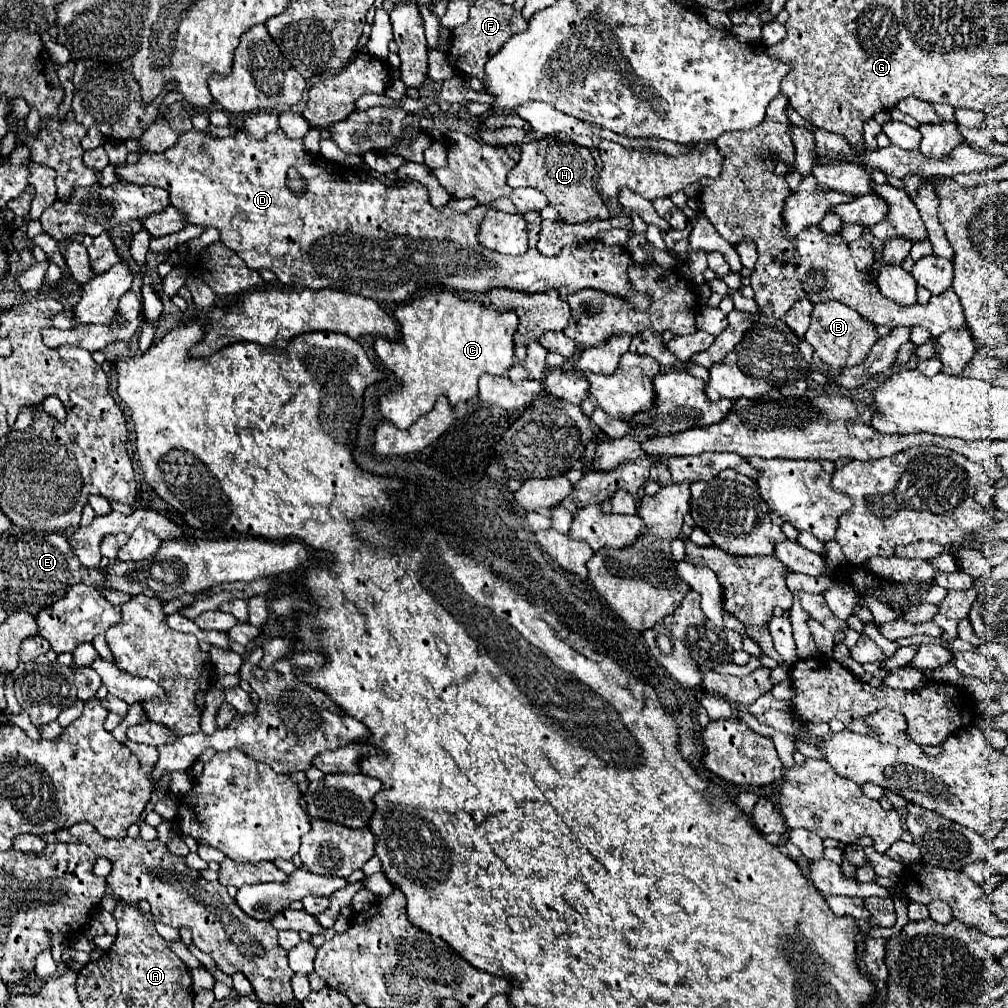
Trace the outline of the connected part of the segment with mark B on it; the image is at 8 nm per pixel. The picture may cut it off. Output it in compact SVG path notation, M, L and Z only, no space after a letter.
M828 301L828 303L818 303L812 309L810 315L810 327L806 331L806 341L814 347L814 353L828 365L844 369L844 367L856 367L864 361L866 353L878 341L880 335L876 331L874 335L874 325L866 321L858 311L846 307L844 303Z

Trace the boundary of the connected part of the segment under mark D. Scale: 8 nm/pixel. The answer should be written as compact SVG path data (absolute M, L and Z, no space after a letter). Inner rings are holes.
M240 129L232 137L212 137L198 131L188 131L178 137L176 145L162 153L142 153L134 165L116 167L116 177L134 185L156 185L170 193L170 205L186 215L188 225L200 225L204 229L214 227L220 231L220 241L232 249L248 267L270 269L280 283L292 287L302 285L306 289L336 289L356 295L370 297L374 301L400 303L412 295L424 291L468 291L484 293L492 287L508 287L518 291L546 291L566 287L570 293L582 289L598 289L608 295L616 295L630 303L634 311L646 311L652 303L648 293L638 293L628 279L630 253L626 247L606 245L598 241L572 243L562 247L554 257L544 257L538 249L540 213L528 211L528 251L518 257L496 255L494 251L482 249L476 243L476 231L480 219L484 219L488 207L478 205L468 213L456 213L450 207L434 209L428 203L428 191L418 181L402 181L398 185L386 185L380 179L362 179L350 167L334 165L322 157L312 157L302 139L290 139L282 129L268 133L258 141L246 129ZM294 167L302 173L308 183L308 191L296 197L288 187L288 169Z

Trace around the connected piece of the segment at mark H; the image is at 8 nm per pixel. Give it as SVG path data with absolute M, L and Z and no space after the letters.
M552 135L524 143L522 157L518 165L508 173L506 183L511 188L534 187L538 191L544 191L550 205L556 207L564 223L582 223L586 219L608 219L608 207L602 201L600 191L594 185L594 173L596 163L590 153L590 149L576 145L572 141L560 141Z

